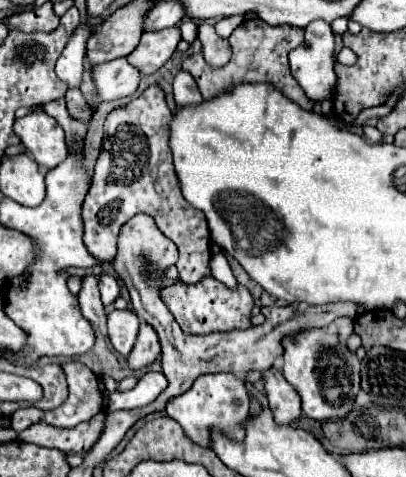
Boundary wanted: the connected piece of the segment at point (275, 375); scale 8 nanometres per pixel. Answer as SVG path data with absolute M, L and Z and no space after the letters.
M272 367L270 371L264 373L264 381L266 381L264 387L274 421L280 425L290 425L298 421L302 415L300 397L294 391L294 387L284 379L284 375Z

